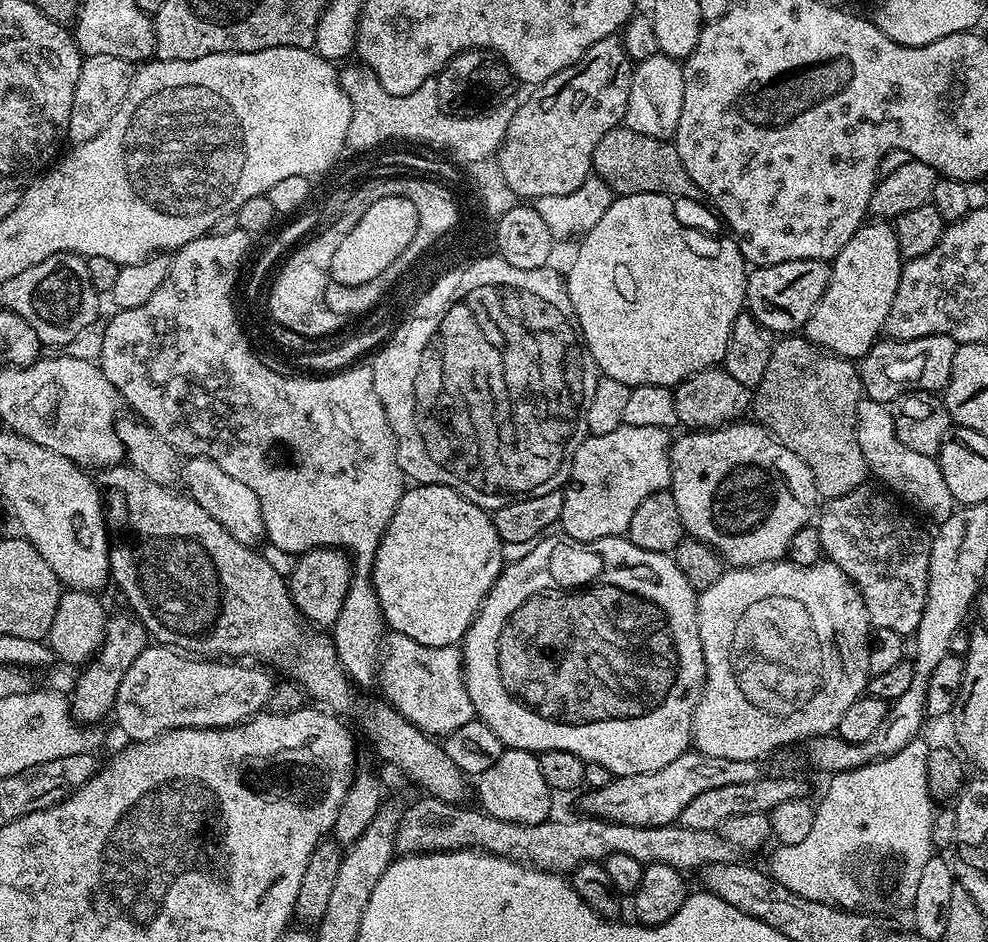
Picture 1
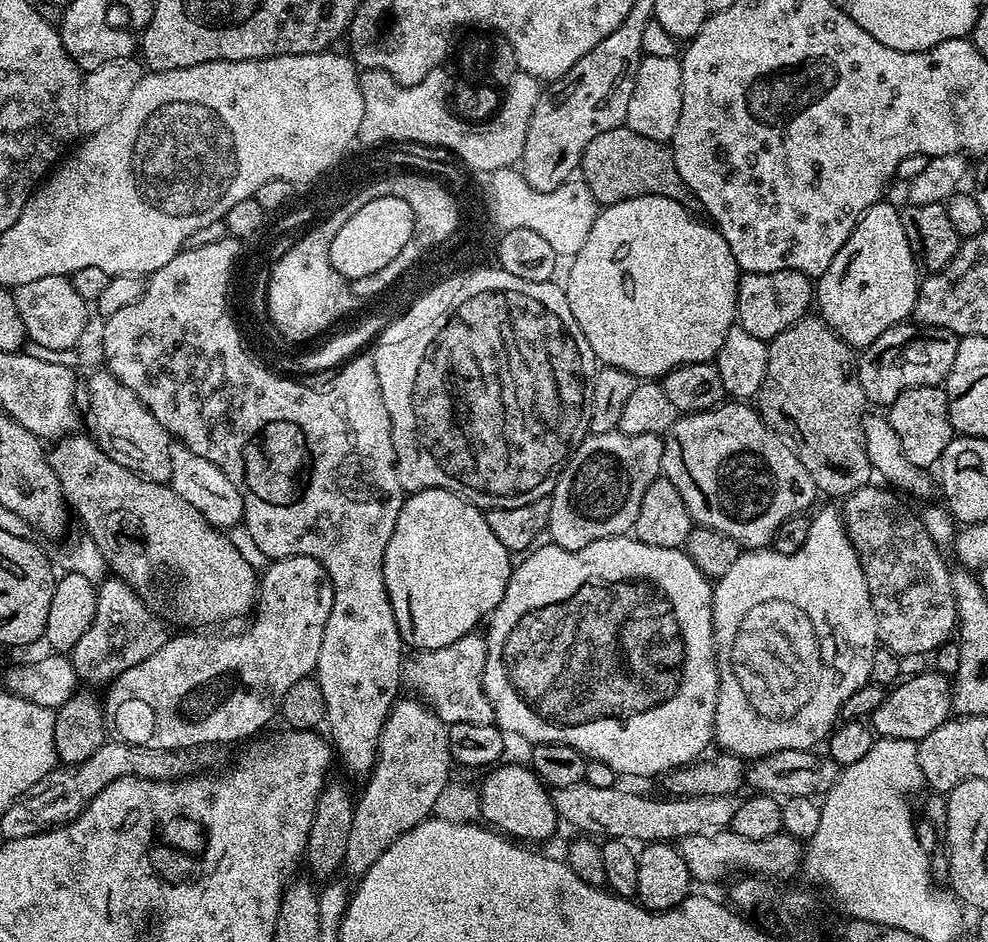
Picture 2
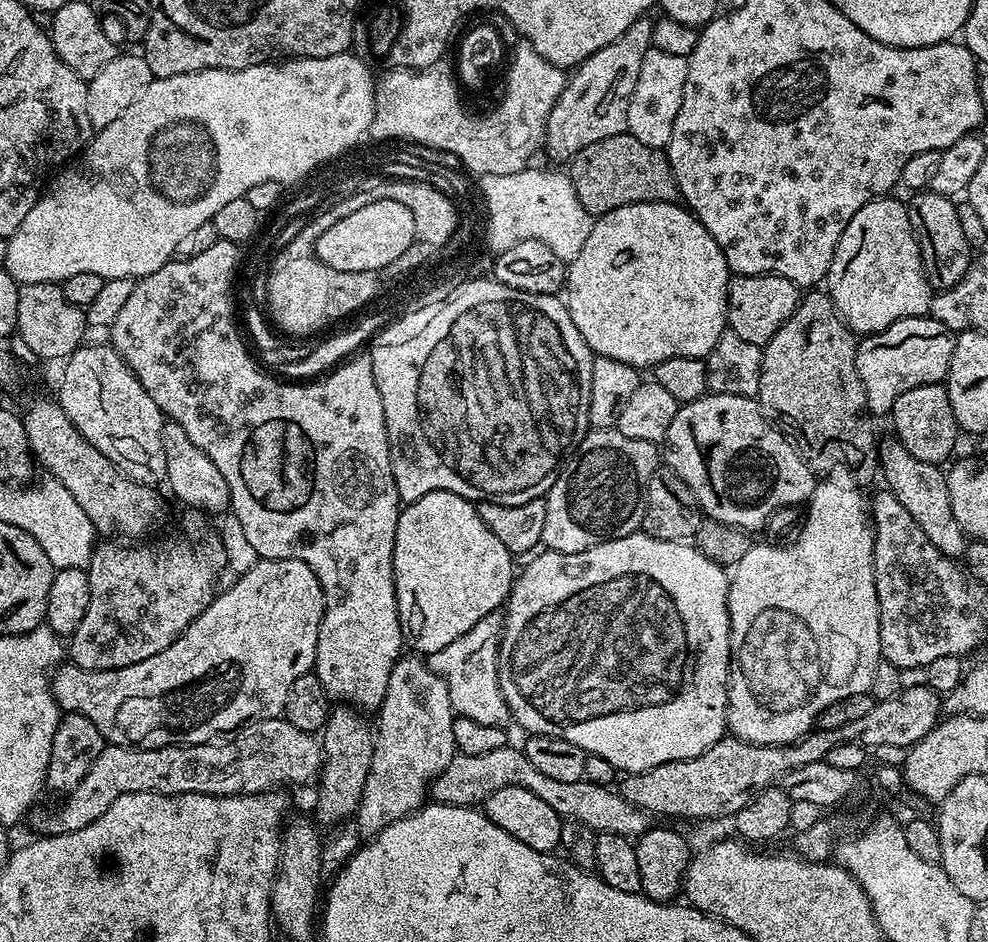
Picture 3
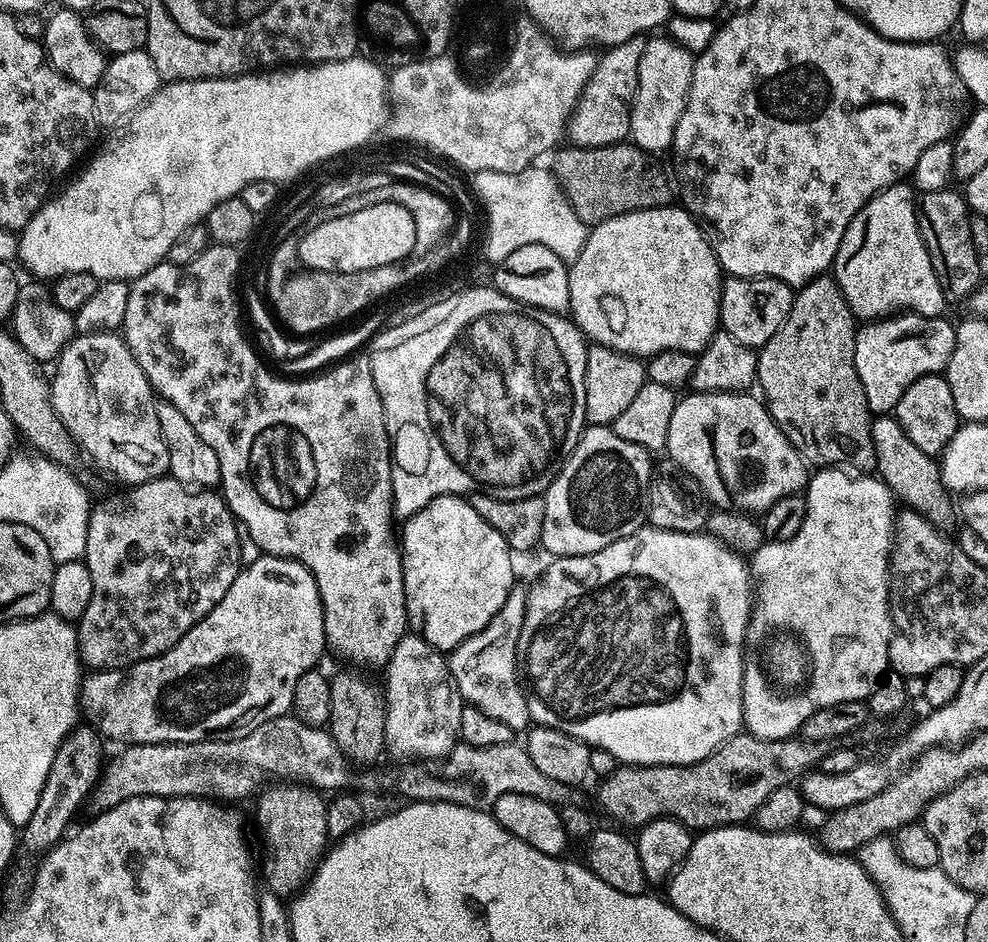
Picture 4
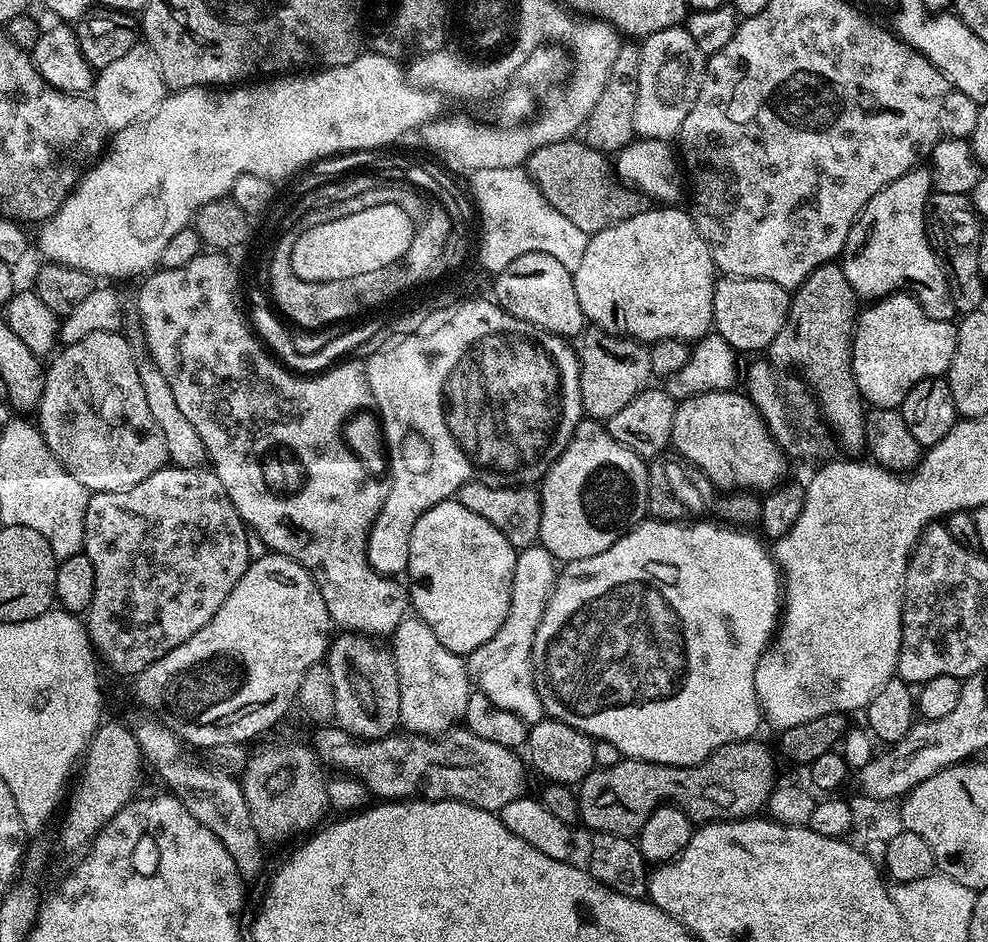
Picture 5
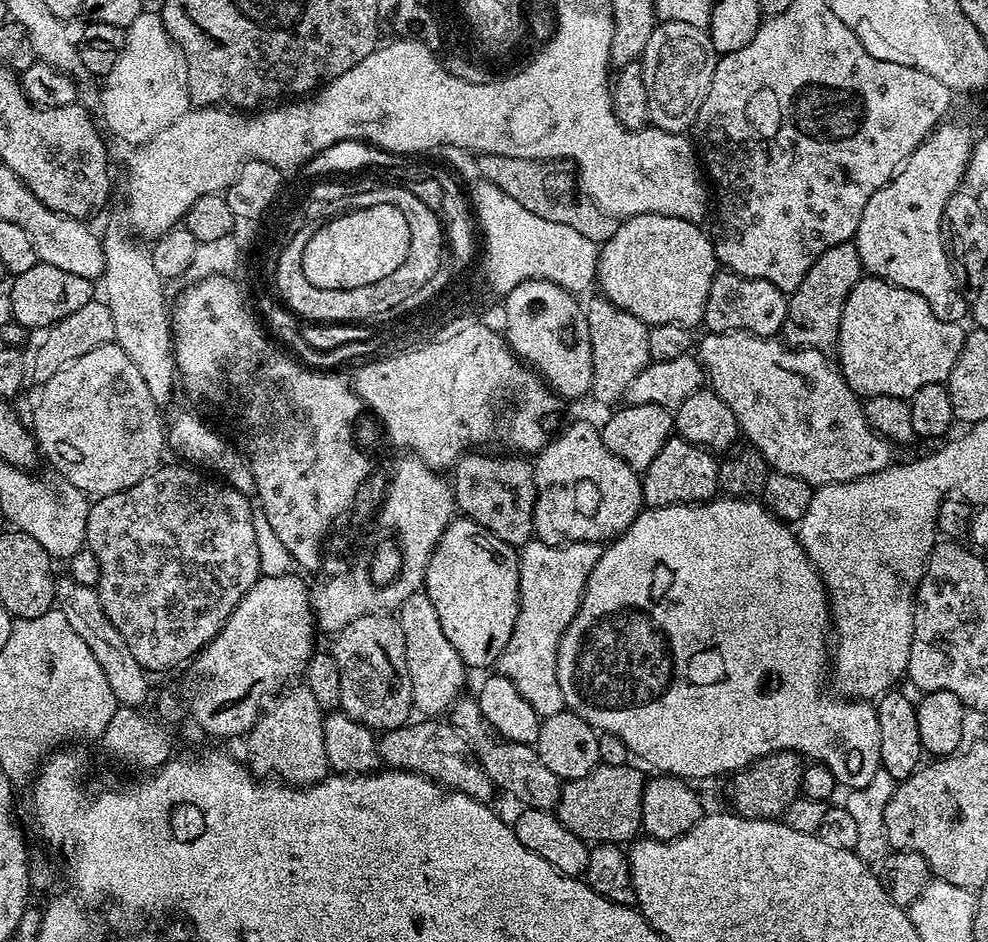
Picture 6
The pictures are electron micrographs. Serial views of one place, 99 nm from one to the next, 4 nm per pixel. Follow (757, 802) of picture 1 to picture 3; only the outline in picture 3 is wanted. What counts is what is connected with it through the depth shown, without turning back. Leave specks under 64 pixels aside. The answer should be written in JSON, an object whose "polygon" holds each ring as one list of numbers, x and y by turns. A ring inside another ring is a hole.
{"polygon":[[505,746,498,750,490,750,490,754,474,754,461,756,457,754,446,766,438,779,432,782,430,796,437,804,454,804,457,806,480,806,494,794,494,790,502,790,506,786,522,786,532,794,538,794,550,810,554,810,561,818,577,820,590,826,597,834,622,834,629,838,639,838,642,833,653,827,654,820,645,808,637,808,619,791,591,784,589,780,578,782,557,782,537,770,534,762,526,758,519,747]]}

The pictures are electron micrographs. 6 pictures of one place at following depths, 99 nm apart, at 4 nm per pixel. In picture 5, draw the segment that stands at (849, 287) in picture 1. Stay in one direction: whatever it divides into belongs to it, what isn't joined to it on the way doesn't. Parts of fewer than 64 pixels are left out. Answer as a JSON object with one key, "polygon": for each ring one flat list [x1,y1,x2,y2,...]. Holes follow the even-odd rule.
{"polygon":[[924,166,911,168,906,174,902,174,902,178,890,182,882,190,878,190,878,194,870,198,870,202,866,202,844,243,842,267,857,297,883,298,897,290,907,290,919,300,930,318,955,321,958,313,954,306,954,298,950,298,948,279,936,251,932,249,932,244,928,240,926,213,934,191,934,179,933,173,925,168]]}

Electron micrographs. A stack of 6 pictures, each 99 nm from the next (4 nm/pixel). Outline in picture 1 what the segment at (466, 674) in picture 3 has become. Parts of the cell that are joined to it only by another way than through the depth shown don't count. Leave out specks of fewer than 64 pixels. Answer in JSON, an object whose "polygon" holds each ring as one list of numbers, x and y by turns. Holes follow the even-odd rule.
{"polygon":[[389,631,382,644,379,684,383,699,430,737,446,737,450,730,477,719,464,685,464,657,459,647,422,646,414,638]]}

